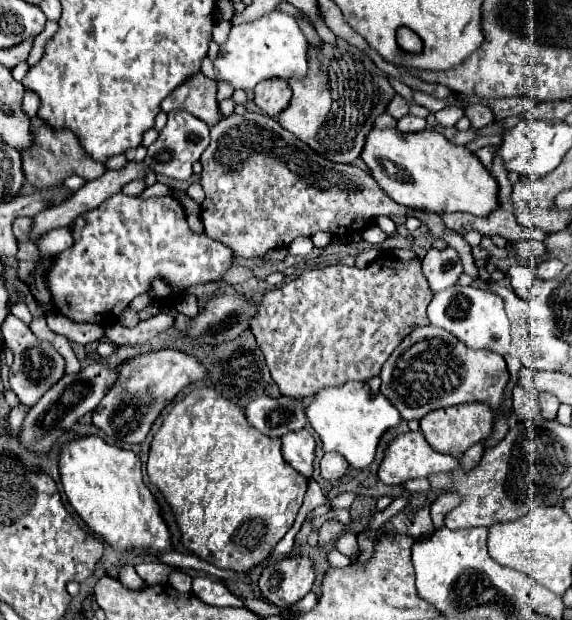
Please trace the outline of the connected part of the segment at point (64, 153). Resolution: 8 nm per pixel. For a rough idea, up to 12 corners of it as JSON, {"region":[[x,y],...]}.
{"region":[[30,118],[32,146],[22,170],[34,190],[78,174],[96,180],[106,166],[70,130]]}

